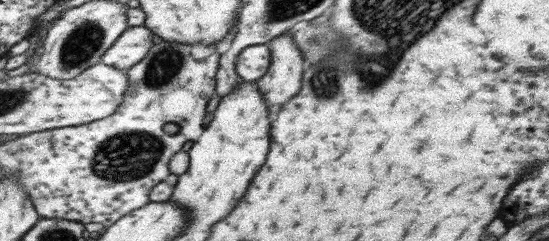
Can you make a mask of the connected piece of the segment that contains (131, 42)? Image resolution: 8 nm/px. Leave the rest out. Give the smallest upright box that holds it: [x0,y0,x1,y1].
[100,26,152,72]

